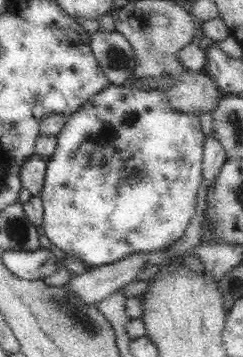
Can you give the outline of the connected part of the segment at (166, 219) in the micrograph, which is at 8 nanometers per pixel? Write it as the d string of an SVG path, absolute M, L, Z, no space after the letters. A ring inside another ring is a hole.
M110 83L109 87L93 95L75 113L68 116L65 127L63 127L61 133L56 135L57 149L46 160L45 179L43 179L43 187L41 187L41 193L39 193L39 198L43 202L41 226L44 235L47 236L51 243L79 258L82 262L86 262L87 265L100 266L112 264L115 261L124 259L124 257L133 255L133 253L149 253L149 251L164 249L183 235L195 213L196 193L202 185L202 159L206 137L203 135L199 117L195 117L192 113L173 111L166 100L165 92L161 92L160 89L144 91L144 89ZM93 139L98 143L95 151L88 153L79 150L81 143L93 141Z

